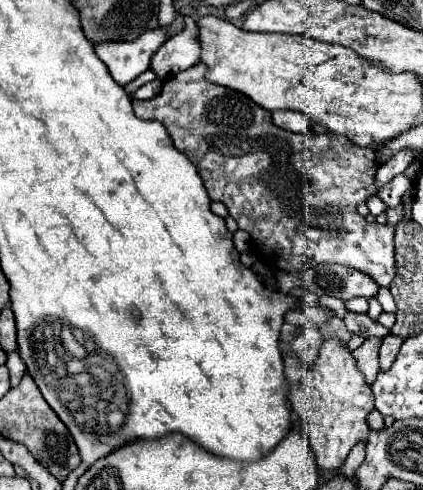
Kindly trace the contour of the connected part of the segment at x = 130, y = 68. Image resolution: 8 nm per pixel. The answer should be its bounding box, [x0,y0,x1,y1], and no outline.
[95,27,169,85]

